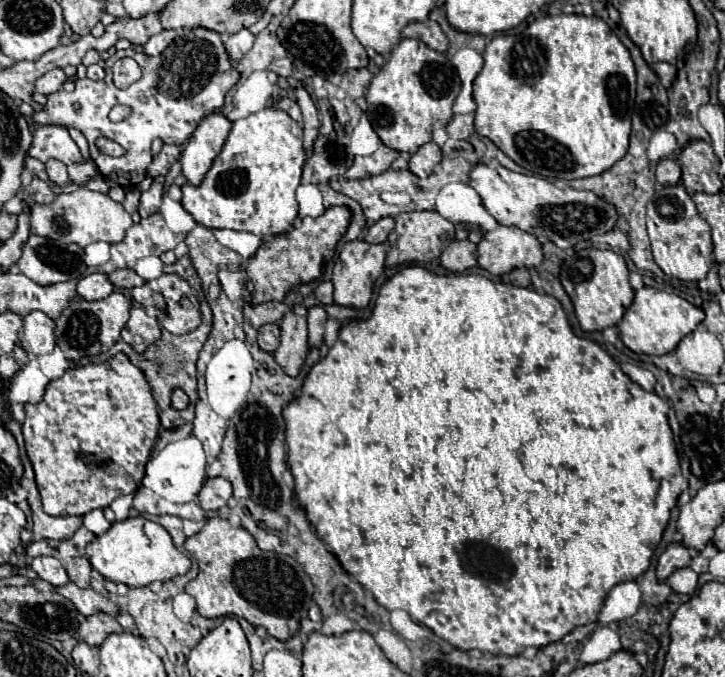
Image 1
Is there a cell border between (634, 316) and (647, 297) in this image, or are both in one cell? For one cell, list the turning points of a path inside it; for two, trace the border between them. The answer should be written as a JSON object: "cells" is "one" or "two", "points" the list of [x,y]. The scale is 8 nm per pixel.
{"cells":"one","points":[[634,318],[645,324],[642,306]]}

